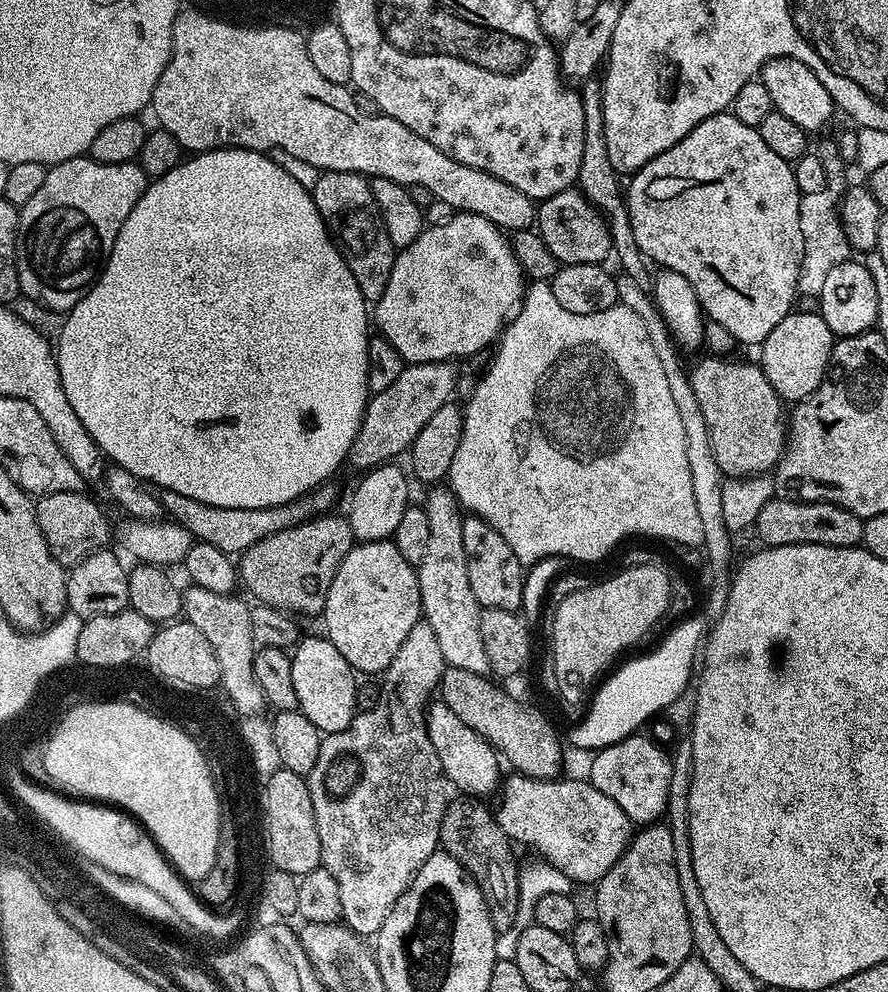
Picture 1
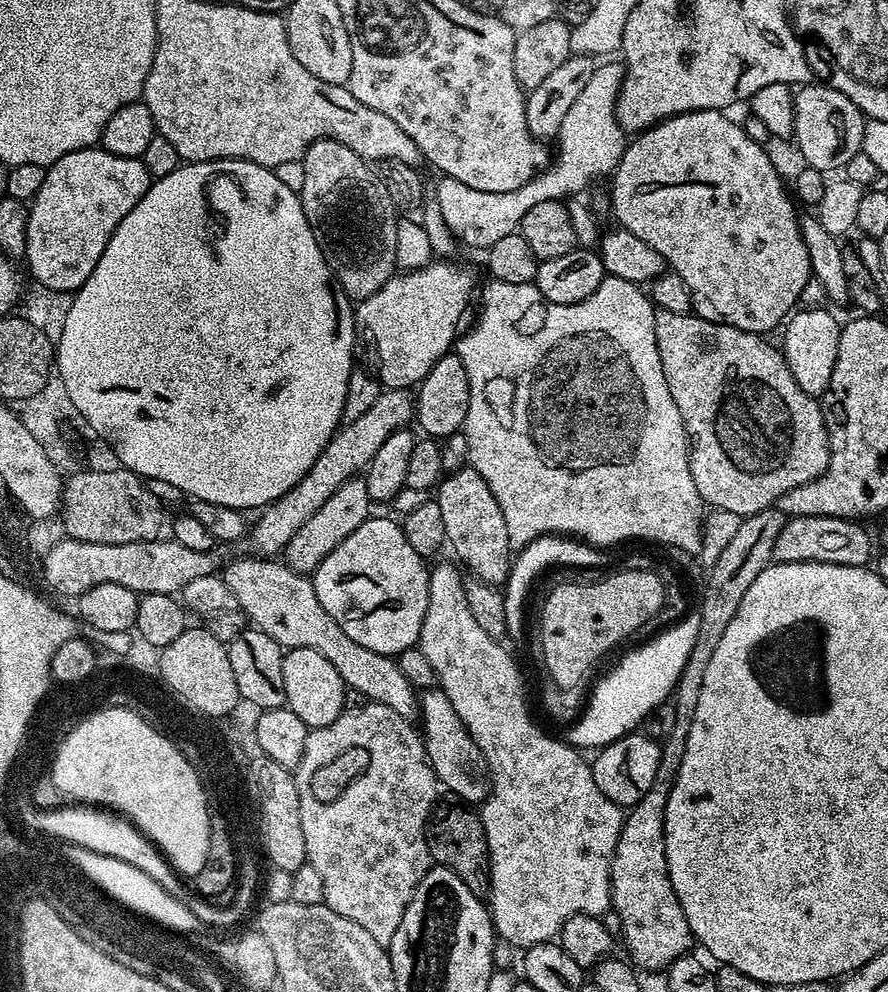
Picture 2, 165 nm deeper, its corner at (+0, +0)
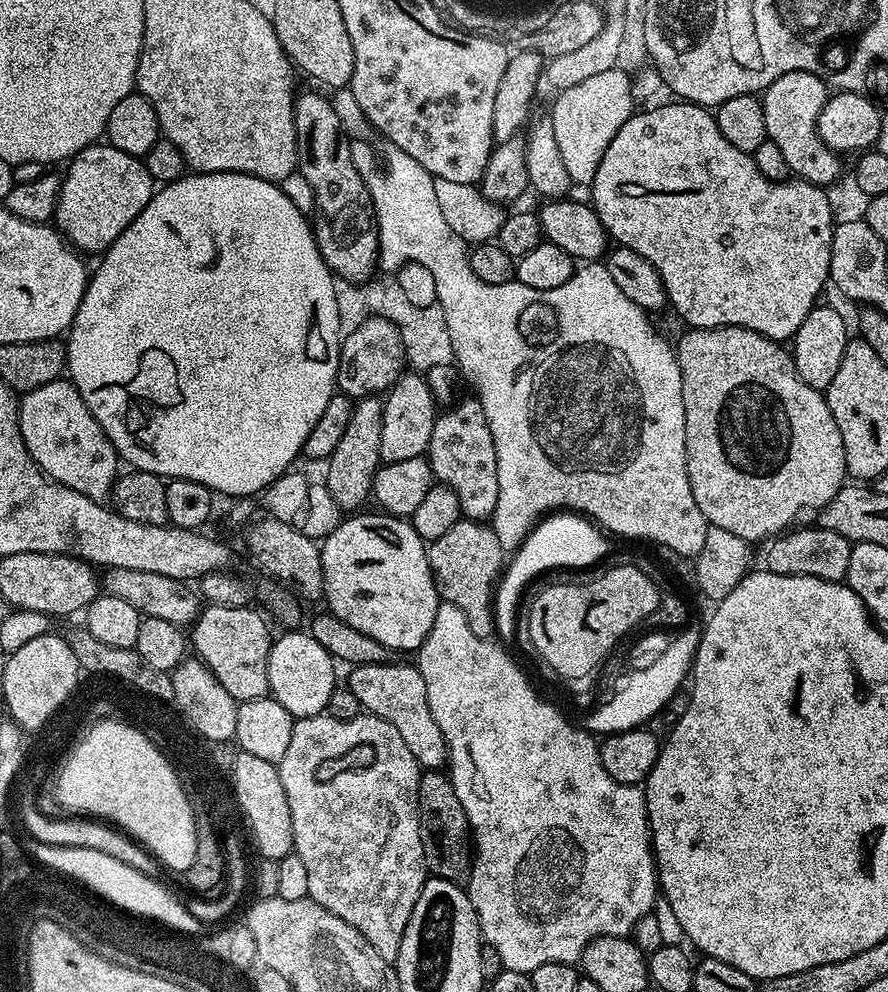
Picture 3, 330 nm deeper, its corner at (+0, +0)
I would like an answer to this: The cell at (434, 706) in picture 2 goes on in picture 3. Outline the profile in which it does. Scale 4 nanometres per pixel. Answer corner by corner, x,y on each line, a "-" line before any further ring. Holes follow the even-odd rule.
403,662
394,664
358,664
349,672
352,673
349,674
348,680
346,680
346,686
352,691
354,698
358,698
361,709
367,715
377,716
386,722
390,722
390,726
394,726
394,730
398,730
402,742
406,742
410,754
414,754
414,758
420,763
421,769
443,769
448,758
446,738
442,734
442,730
438,730
438,722
434,722
434,714
430,714
430,702
426,702
426,682
422,682
419,667
415,663
403,664

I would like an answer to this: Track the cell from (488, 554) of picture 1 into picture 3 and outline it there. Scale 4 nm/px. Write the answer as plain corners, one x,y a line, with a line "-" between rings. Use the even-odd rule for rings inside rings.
457,399
451,407
437,415
434,430
430,434
426,459
432,468
433,477
439,483
448,485
450,490
454,490
454,494
458,494
461,517
481,522
492,517
494,506
498,506
498,462
494,454
494,434
490,434
490,426
486,422
486,414
479,400

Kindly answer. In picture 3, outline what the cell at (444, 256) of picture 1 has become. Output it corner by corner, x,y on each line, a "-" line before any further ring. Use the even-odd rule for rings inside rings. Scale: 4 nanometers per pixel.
369,315
353,333
343,337
336,387
349,398
384,394
396,383
405,368
403,342
396,325
380,316

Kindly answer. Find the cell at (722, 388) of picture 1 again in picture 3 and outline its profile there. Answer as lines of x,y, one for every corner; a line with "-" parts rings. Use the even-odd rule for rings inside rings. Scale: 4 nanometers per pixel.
689,327
687,331
680,341
675,341
674,351
682,374
682,406
686,410
686,470
690,478
690,490
694,490
694,502
698,502
698,510
702,510
705,520
711,527
730,530
730,534
738,534
738,538
749,542
767,542
781,532
789,531
799,521
796,519
803,512
815,513
824,508
826,502
830,502
830,498
834,498
834,494
838,494
838,490
844,487
848,467
838,422
834,414
830,414
825,393
802,382
796,363
792,361
792,353
783,343
749,328

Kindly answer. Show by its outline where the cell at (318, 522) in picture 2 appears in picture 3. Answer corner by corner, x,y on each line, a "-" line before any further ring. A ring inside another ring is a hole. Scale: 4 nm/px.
379,395
357,399
352,405
350,422
334,454
328,457
329,476
326,479
327,495
342,510
360,510
364,503
369,503
372,495
372,478
380,467
380,439
382,438
382,418
384,402

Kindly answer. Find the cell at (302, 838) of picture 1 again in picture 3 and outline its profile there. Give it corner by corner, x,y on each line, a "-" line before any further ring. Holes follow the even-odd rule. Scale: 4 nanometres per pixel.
237,751
233,758
232,794
235,807
248,819
248,828
252,831
252,840
259,854
265,860
281,860
294,849
294,825
290,823
290,802
286,802
286,790
282,790
280,769
266,762
266,758
257,758
255,754

